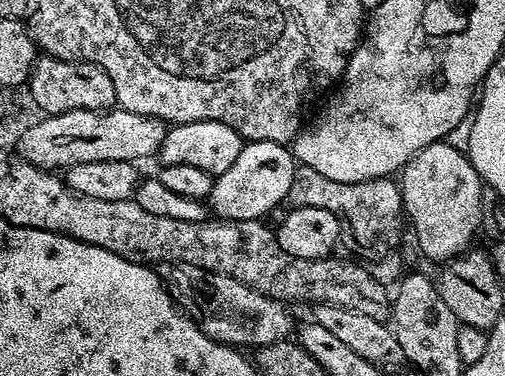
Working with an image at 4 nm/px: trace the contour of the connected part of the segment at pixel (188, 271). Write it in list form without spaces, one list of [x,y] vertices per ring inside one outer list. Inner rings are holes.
[[[183,262],[163,265],[160,273],[175,302],[212,340],[235,348],[257,348],[287,341],[295,333],[296,325],[287,303],[264,296],[232,276]]]

